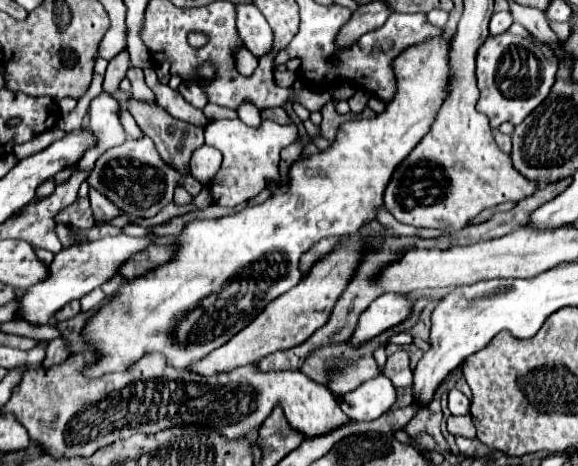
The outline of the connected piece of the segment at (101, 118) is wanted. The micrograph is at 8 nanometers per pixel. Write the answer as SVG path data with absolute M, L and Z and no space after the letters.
M102 92L90 102L90 128L98 130L98 150L90 150L90 154L84 154L84 158L78 162L78 166L86 170L94 166L96 158L106 148L118 146L126 138L118 118L118 102L110 94Z

